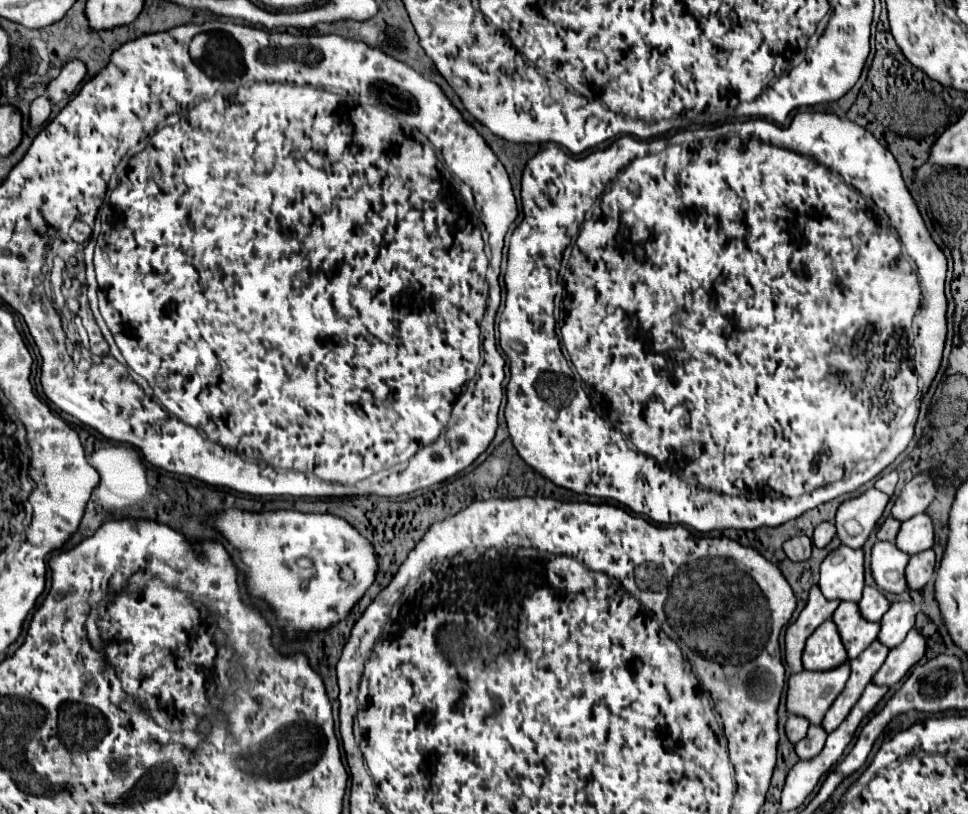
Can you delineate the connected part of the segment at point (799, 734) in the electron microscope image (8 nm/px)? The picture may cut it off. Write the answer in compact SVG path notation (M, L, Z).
M788 716L788 720L786 720L786 726L784 726L784 730L786 730L786 736L788 736L788 740L792 742L792 744L798 744L804 736L806 736L806 732L808 732L808 720L806 718L802 718L802 716Z

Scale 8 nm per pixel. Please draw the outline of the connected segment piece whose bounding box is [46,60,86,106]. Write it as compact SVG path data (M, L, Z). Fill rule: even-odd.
M74 60L74 62L68 62L60 76L54 78L48 86L46 86L46 96L50 100L52 106L58 106L62 102L66 102L74 90L78 88L78 84L84 80L86 76L86 66L80 62L80 60Z

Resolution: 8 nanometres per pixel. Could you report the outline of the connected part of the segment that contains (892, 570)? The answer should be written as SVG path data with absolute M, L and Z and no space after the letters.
M876 542L872 546L870 556L870 570L876 586L882 592L902 594L906 592L906 578L904 568L908 564L910 556L900 552L892 542Z

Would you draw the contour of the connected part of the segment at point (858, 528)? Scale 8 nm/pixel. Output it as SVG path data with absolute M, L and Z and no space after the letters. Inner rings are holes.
M868 488L864 494L844 500L834 518L840 542L850 548L862 548L886 504L888 496L876 488Z

